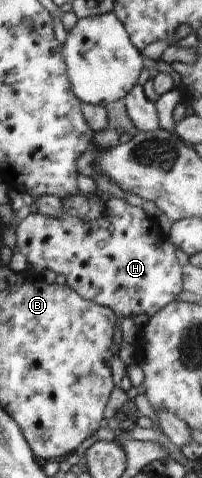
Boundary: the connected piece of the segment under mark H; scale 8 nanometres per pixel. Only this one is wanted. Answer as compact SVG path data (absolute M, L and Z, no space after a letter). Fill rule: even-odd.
M98 188L95 195L83 196L80 191L68 195L62 199L62 205L64 212L59 217L47 217L37 212L29 214L18 225L16 245L36 272L55 271L56 275L65 275L68 286L77 295L107 306L117 318L130 317L134 320L140 313L151 317L176 300L183 290L183 274L174 255L175 247L142 208Z

